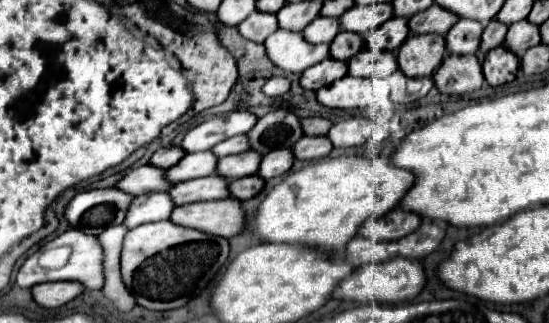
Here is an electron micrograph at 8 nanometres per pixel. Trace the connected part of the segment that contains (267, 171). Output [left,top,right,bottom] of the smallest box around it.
[257,149,295,179]

